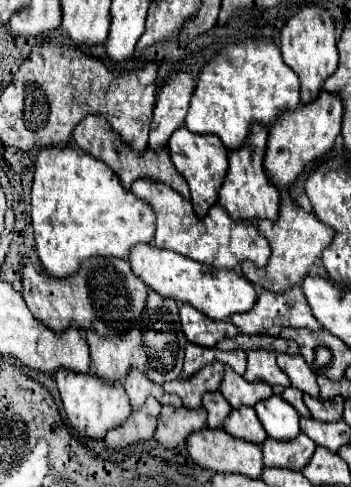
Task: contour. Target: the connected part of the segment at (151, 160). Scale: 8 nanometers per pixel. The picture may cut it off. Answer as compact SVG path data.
M90 116L90 118L84 118L84 122L80 122L76 128L74 128L74 142L78 144L78 148L82 148L86 154L102 160L104 164L108 164L112 168L112 172L118 176L118 180L122 182L122 186L126 190L130 190L130 184L134 180L140 180L140 178L146 178L146 180L156 180L156 182L162 182L166 186L170 186L172 190L176 190L182 198L190 200L190 190L188 190L188 184L186 180L176 172L170 156L168 156L168 150L162 150L162 152L152 152L152 150L144 150L144 154L138 154L134 150L130 150L128 146L122 144L120 138L116 138L116 134L110 130L108 122L102 118L102 116Z

